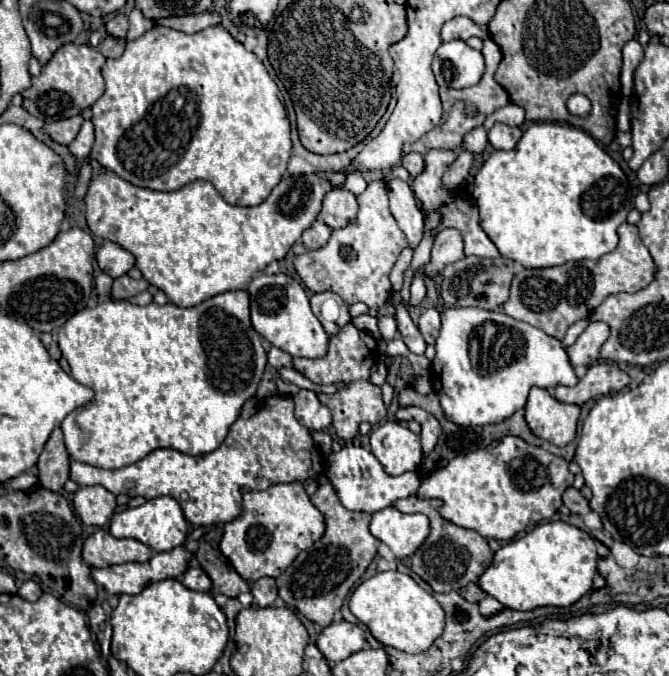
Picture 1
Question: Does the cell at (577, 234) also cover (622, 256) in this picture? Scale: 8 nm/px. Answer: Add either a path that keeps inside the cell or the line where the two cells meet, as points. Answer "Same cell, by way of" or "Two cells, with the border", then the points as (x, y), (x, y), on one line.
Two cells, with the border (535, 269), (561, 266), (566, 264), (566, 262), (583, 259), (597, 260), (604, 256), (604, 254), (609, 254), (618, 245), (618, 228), (627, 221)

